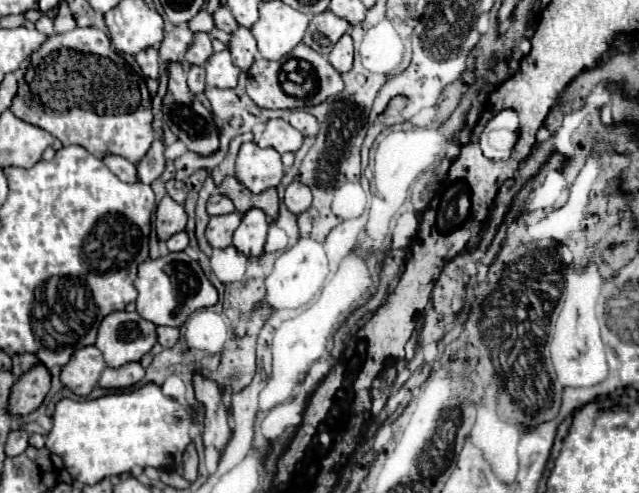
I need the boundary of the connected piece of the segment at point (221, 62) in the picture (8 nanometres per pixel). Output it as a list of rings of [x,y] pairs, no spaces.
[[[221,51],[221,53],[213,53],[213,57],[205,63],[205,71],[207,71],[207,83],[219,89],[233,89],[237,87],[237,77],[239,77],[239,69],[231,63],[231,55],[229,51]]]

